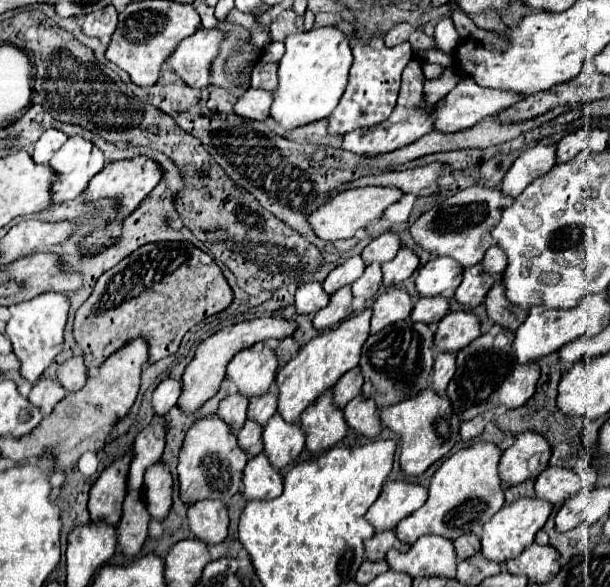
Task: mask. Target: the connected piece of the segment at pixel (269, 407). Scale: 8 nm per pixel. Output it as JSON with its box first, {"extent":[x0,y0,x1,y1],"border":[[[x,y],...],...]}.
{"extent":[248,390,278,426],"border":[[[270,390],[262,396],[250,398],[250,406],[248,406],[248,418],[258,420],[262,426],[268,422],[268,418],[276,412],[278,408],[278,392]]]}

